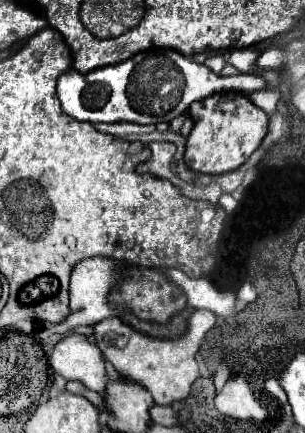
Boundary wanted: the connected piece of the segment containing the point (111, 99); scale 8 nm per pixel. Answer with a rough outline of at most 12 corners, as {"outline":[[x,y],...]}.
{"outline":[[175,49],[57,81],[77,121],[157,125],[211,93],[251,93]]}

